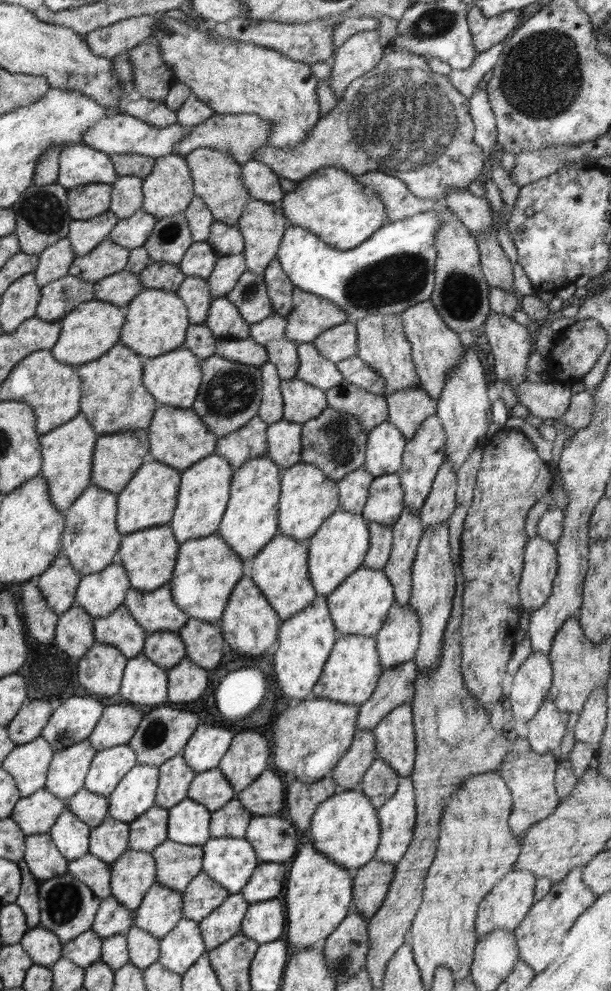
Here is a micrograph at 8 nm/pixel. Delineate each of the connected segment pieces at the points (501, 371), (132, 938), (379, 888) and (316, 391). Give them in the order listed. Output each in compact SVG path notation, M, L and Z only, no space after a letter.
M494 311L487 314L481 331L491 346L497 380L508 380L517 396L517 386L527 381L526 363L535 352L532 336L513 317Z
M132 925L125 934L130 963L144 970L158 960L160 938Z
M376 859L353 871L352 911L371 919L385 901L394 871L395 864Z
M297 377L280 383L283 398L283 418L288 422L302 425L311 418L316 418L328 407L323 390L312 386Z

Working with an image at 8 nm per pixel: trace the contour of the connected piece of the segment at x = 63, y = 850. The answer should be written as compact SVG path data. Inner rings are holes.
M67 806L64 812L50 827L49 833L54 845L66 860L74 860L88 853L90 846L90 828L82 822Z

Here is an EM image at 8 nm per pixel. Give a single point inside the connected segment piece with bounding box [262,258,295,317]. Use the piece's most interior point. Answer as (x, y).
(279, 288)

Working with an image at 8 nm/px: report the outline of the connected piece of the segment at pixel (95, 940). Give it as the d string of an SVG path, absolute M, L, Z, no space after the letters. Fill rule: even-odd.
M90 929L63 943L61 956L86 968L101 958L101 944L102 938Z

